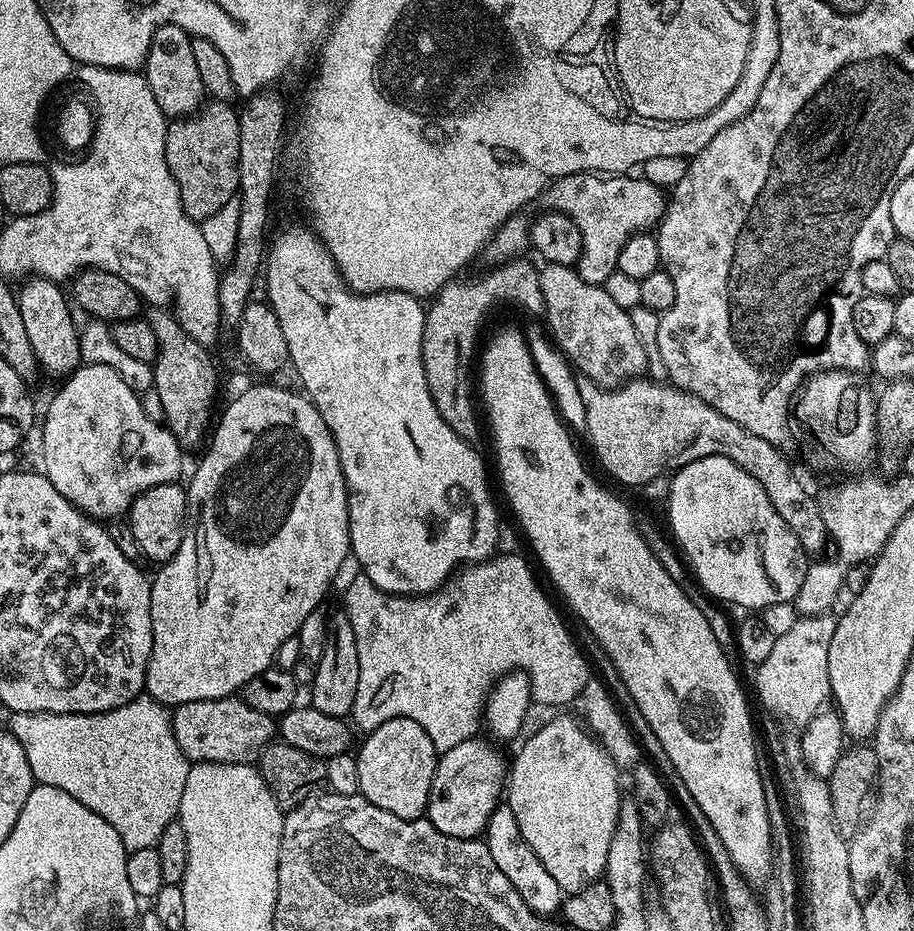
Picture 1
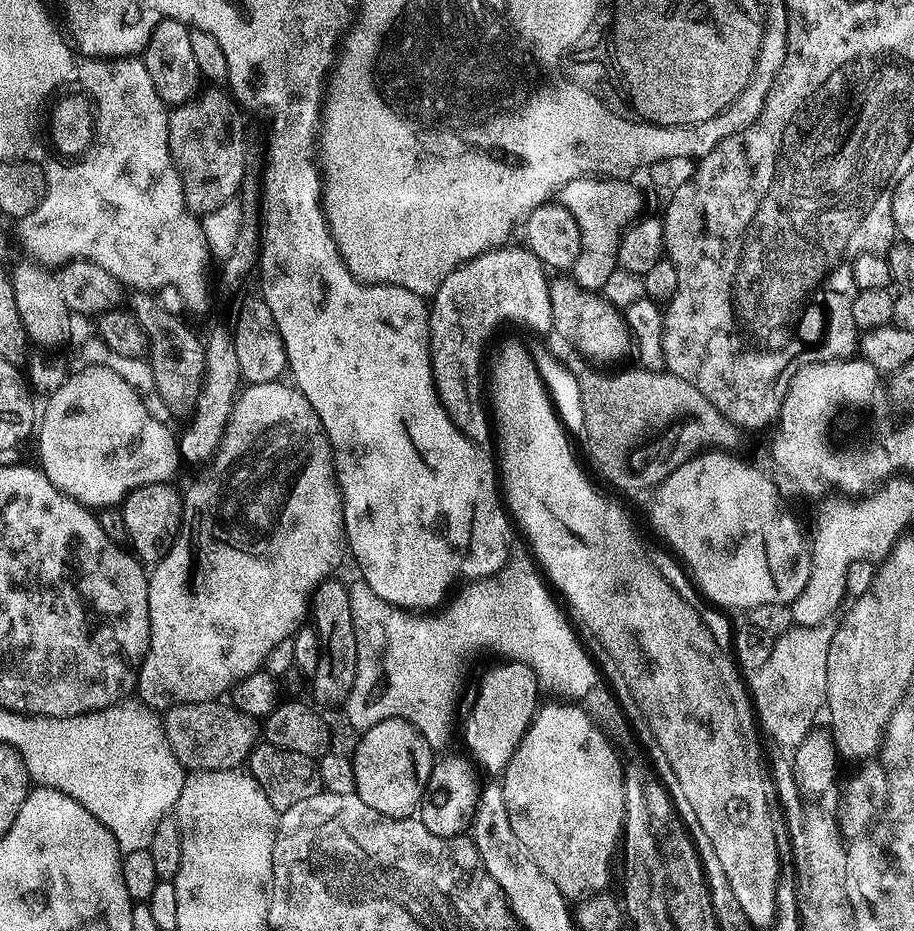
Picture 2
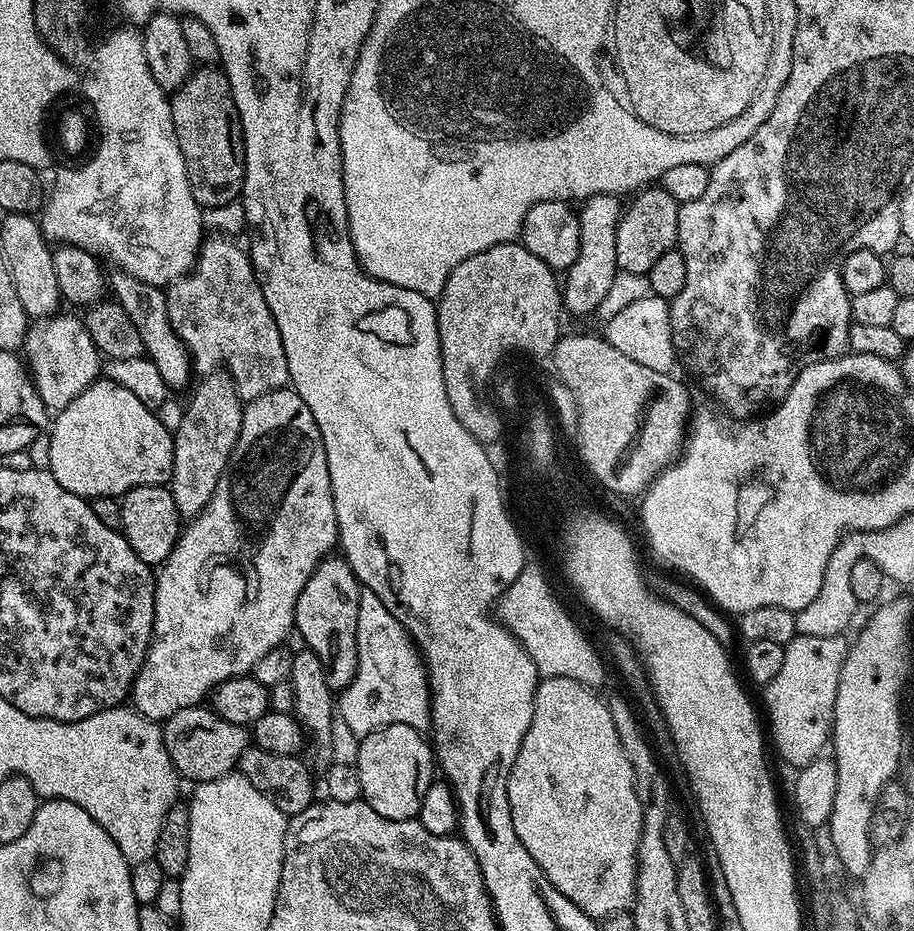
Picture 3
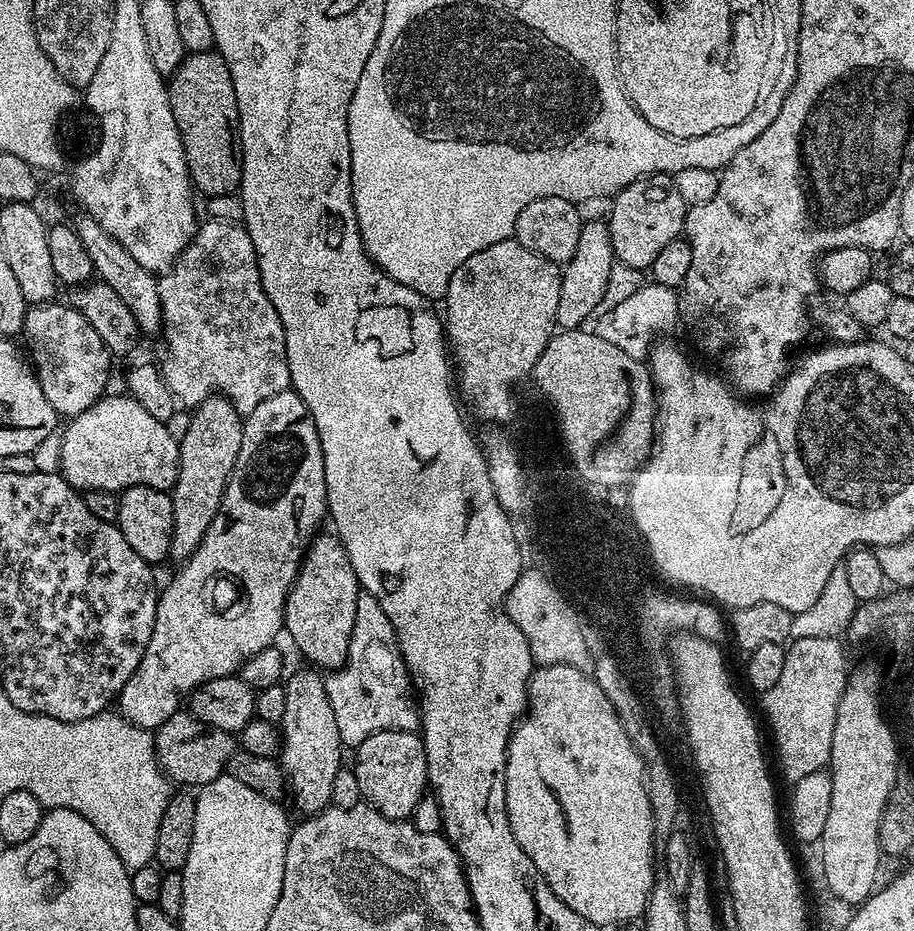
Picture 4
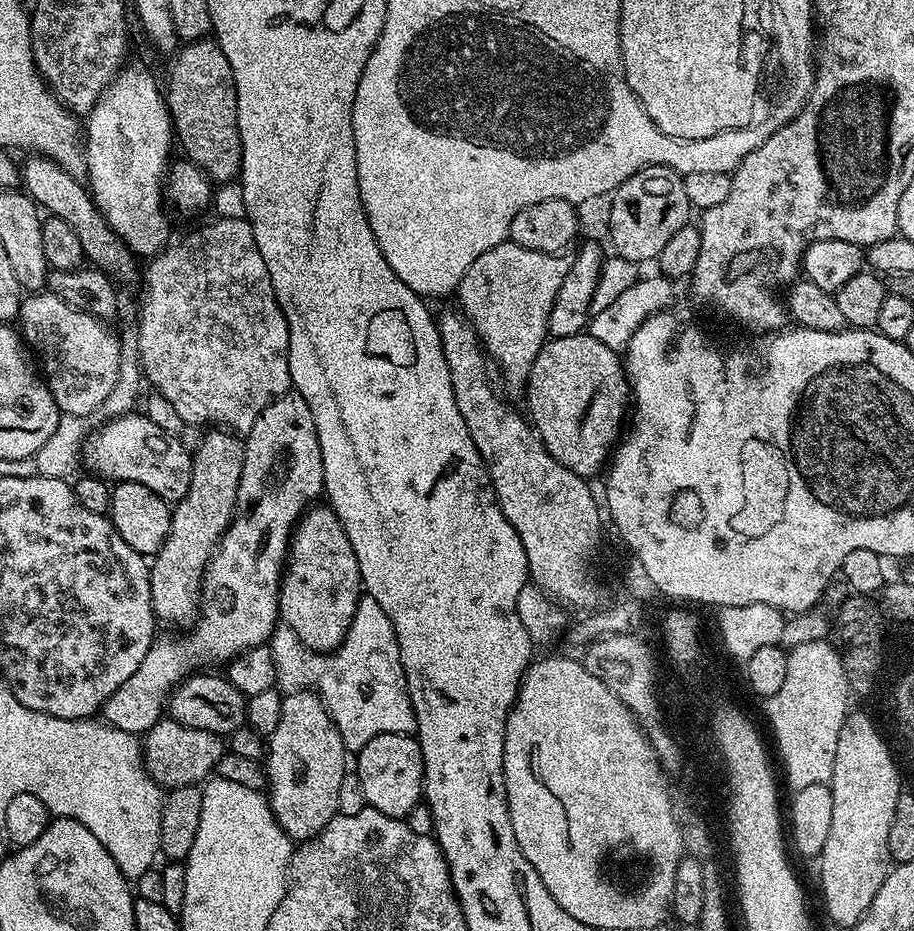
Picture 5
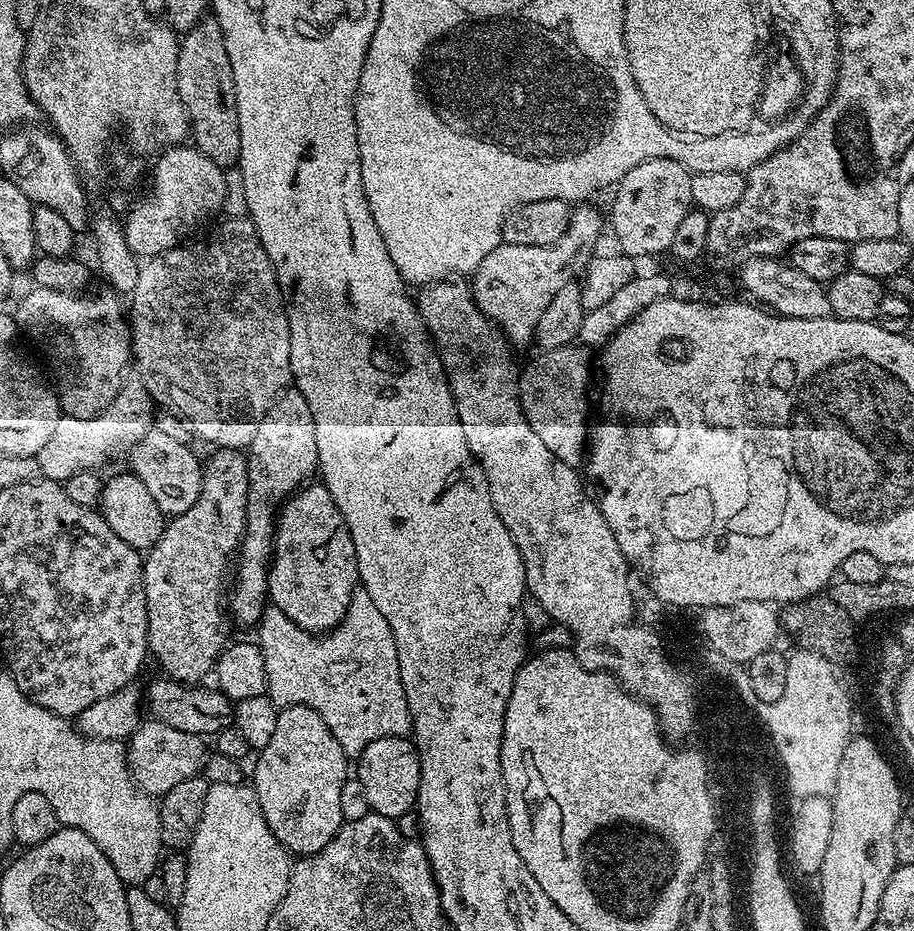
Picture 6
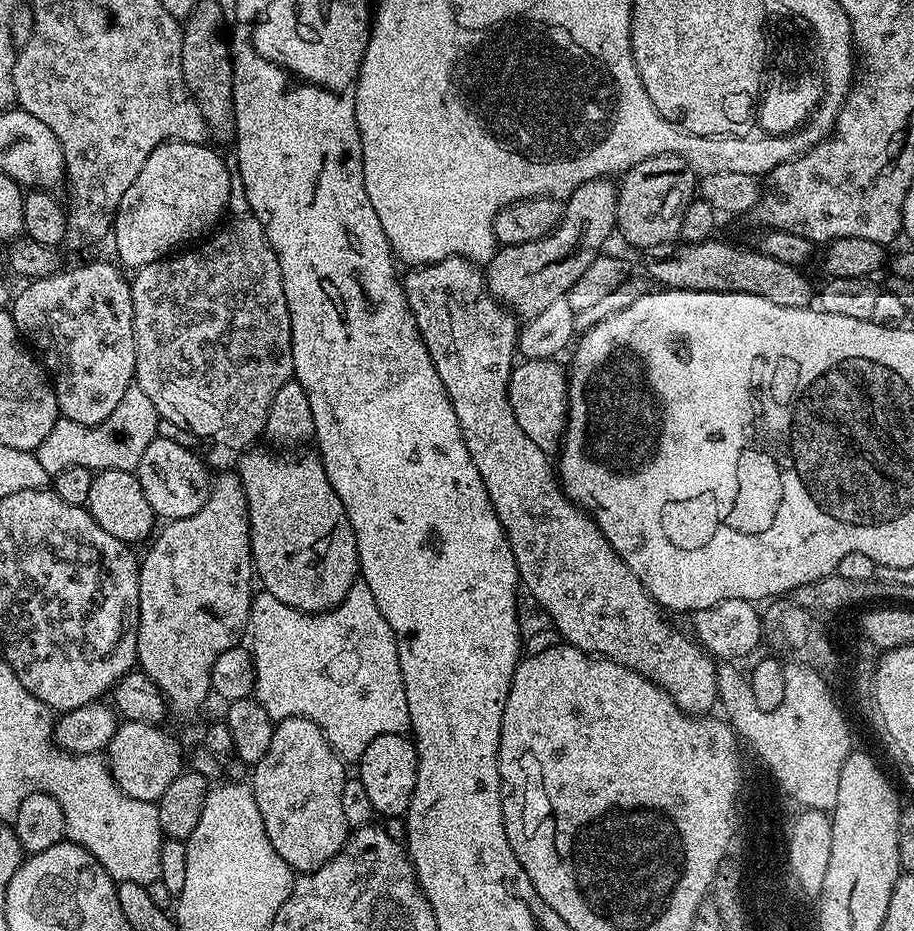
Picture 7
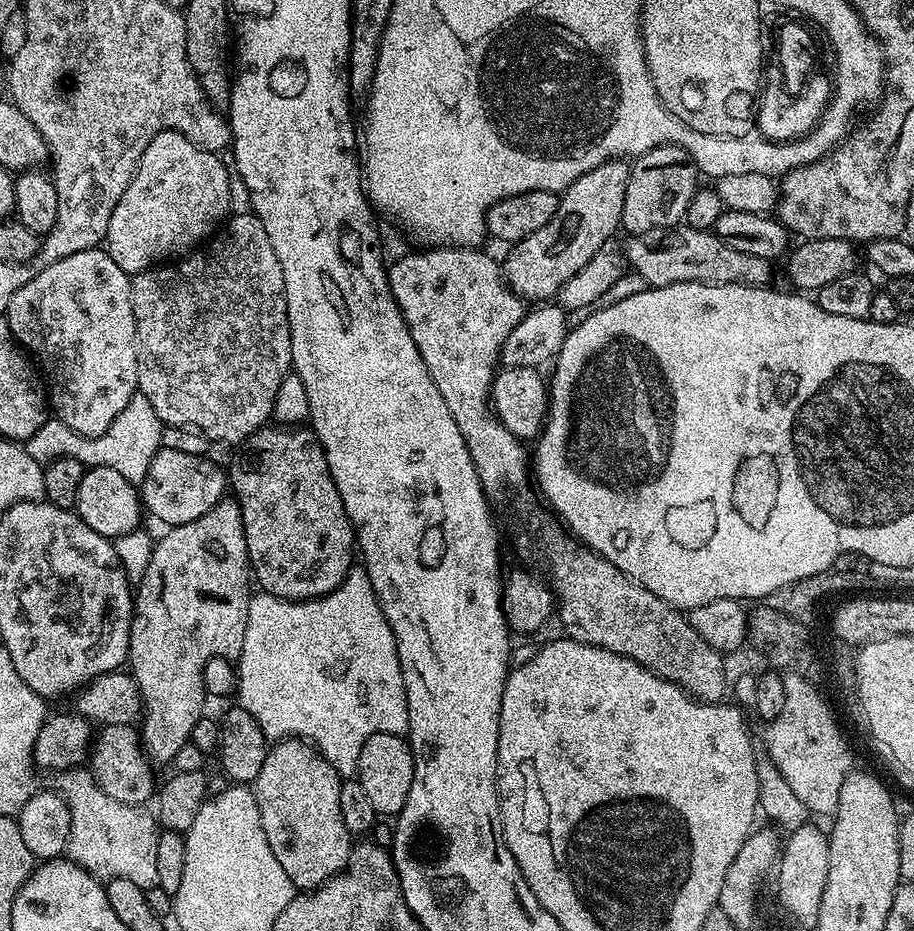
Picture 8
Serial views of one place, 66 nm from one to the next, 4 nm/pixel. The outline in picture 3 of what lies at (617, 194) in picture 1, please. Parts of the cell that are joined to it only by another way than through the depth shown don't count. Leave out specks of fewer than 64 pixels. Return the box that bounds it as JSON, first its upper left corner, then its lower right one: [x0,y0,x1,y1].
[562,196,622,316]

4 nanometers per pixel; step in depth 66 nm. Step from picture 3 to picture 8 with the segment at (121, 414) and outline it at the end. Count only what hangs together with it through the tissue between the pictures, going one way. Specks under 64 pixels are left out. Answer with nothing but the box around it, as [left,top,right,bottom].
[142,446,226,526]

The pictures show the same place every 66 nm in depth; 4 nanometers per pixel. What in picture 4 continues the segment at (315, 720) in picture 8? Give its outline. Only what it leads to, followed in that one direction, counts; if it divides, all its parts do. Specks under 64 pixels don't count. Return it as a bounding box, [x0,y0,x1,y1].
[325,591,420,749]

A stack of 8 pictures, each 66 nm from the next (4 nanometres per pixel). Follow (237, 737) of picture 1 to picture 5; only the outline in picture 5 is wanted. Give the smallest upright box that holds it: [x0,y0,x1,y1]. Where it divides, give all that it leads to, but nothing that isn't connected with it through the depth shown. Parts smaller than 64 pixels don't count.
[142,718,226,790]

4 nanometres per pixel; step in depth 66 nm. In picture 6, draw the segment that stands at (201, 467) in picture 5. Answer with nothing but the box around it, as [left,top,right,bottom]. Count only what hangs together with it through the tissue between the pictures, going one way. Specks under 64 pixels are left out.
[143,451,249,686]

